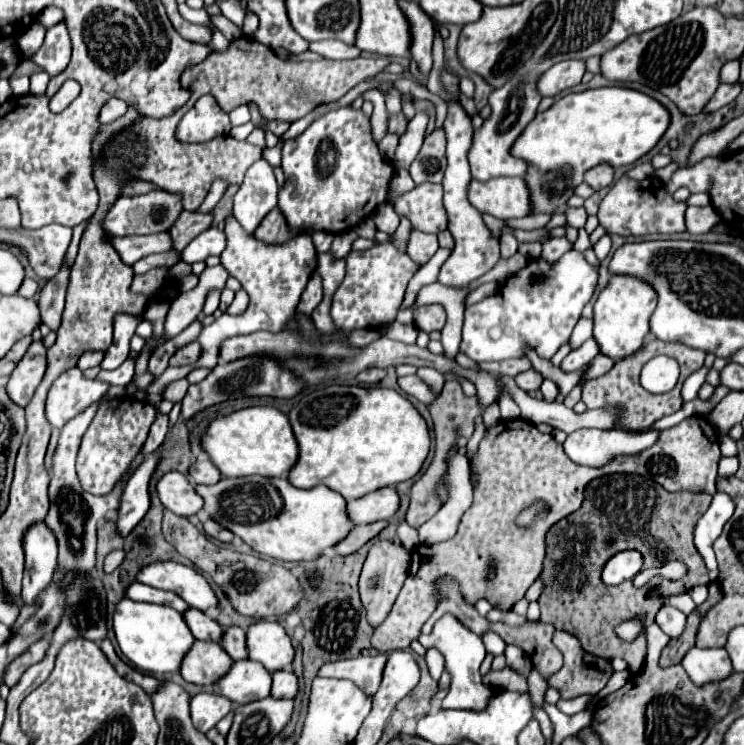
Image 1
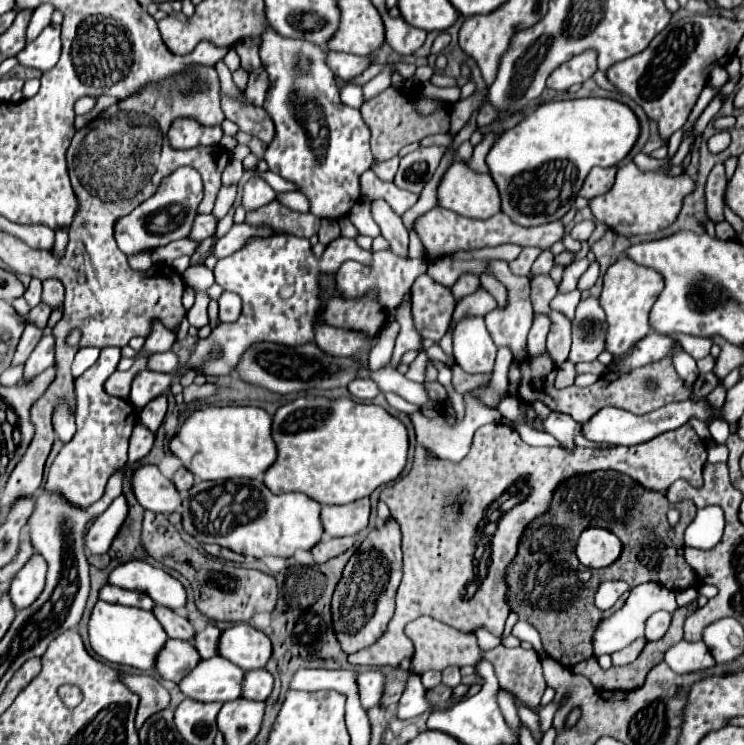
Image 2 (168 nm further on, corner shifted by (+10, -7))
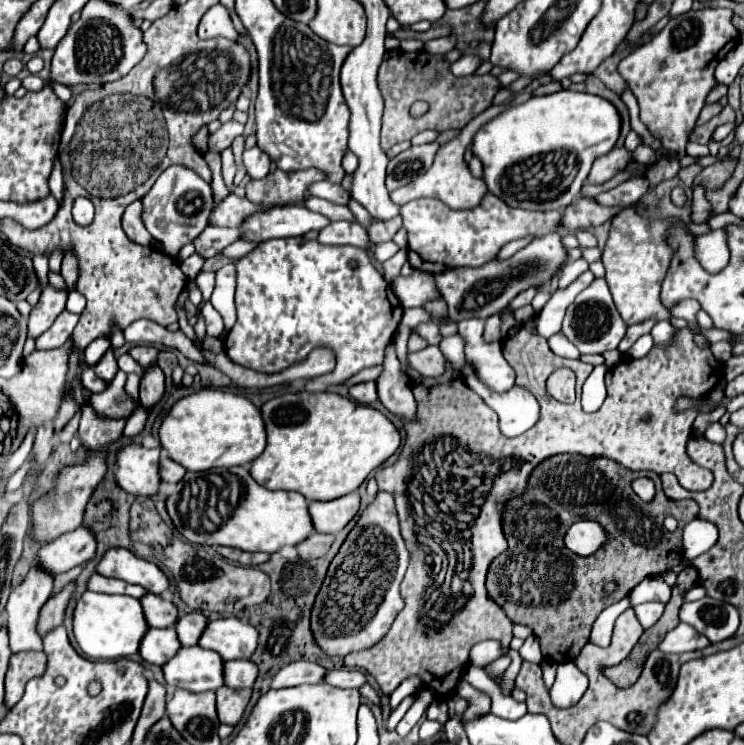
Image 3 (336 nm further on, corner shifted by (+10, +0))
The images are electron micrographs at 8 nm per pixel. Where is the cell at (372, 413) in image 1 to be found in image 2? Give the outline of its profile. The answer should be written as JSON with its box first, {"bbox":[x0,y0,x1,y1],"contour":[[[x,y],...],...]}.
{"bbox":[264,396,408,504],"contour":[[[304,396],[280,406],[272,418],[272,440],[278,458],[264,474],[264,484],[272,494],[302,492],[318,504],[348,504],[358,498],[370,496],[372,490],[398,478],[406,466],[408,432],[406,426],[390,416],[384,408],[374,404],[354,402],[352,398],[320,398]]]}

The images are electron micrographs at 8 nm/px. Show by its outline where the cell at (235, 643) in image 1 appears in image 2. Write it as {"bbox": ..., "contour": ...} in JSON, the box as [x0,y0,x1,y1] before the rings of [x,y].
{"bbox":[194,624,220,658],"contour":[[[208,624],[202,632],[194,634],[194,648],[202,658],[212,658],[218,654],[218,636],[220,630],[214,624]]]}

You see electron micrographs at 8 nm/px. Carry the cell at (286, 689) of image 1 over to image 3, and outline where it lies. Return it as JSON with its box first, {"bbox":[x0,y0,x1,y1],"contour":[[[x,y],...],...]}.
{"bbox":[224,661,258,689],"contour":[[[226,661],[226,671],[224,671],[224,685],[232,689],[244,689],[252,687],[258,677],[258,665],[254,661]]]}

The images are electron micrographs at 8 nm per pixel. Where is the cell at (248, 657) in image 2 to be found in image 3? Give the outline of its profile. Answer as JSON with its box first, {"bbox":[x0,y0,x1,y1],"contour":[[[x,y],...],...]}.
{"bbox":[198,617,258,661],"contour":[[[236,617],[216,619],[208,623],[198,645],[220,653],[224,661],[250,659],[258,647],[258,631],[254,625]]]}

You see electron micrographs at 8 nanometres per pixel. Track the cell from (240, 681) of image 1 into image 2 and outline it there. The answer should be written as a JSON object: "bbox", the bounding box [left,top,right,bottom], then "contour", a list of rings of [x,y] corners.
{"bbox":[178,658,244,702],"contour":[[[226,658],[200,660],[178,684],[180,692],[198,702],[228,702],[240,698],[244,672]]]}

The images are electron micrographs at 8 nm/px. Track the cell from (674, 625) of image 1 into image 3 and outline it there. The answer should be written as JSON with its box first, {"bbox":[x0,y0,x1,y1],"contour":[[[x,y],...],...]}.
{"bbox":[634,603,666,629],"contour":[[[642,603],[642,605],[638,605],[638,609],[634,609],[634,611],[636,611],[636,617],[638,617],[640,625],[642,625],[644,629],[650,629],[650,627],[662,617],[664,607],[666,607],[664,603]]]}

